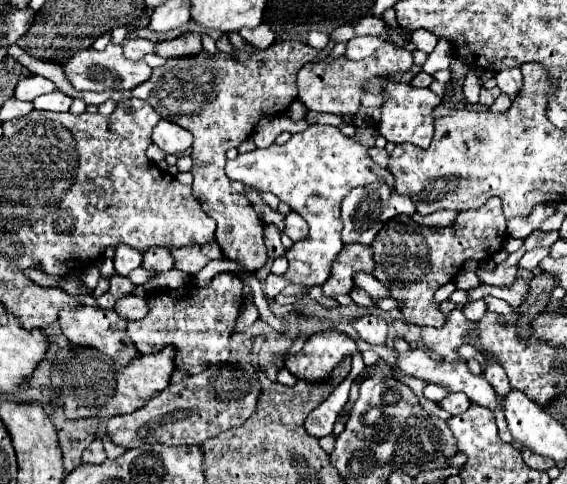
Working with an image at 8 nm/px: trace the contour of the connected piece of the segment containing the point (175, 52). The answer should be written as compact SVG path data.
M188 32L176 40L154 44L154 50L162 58L182 58L182 56L200 54L204 48L202 48L202 38L194 32Z

